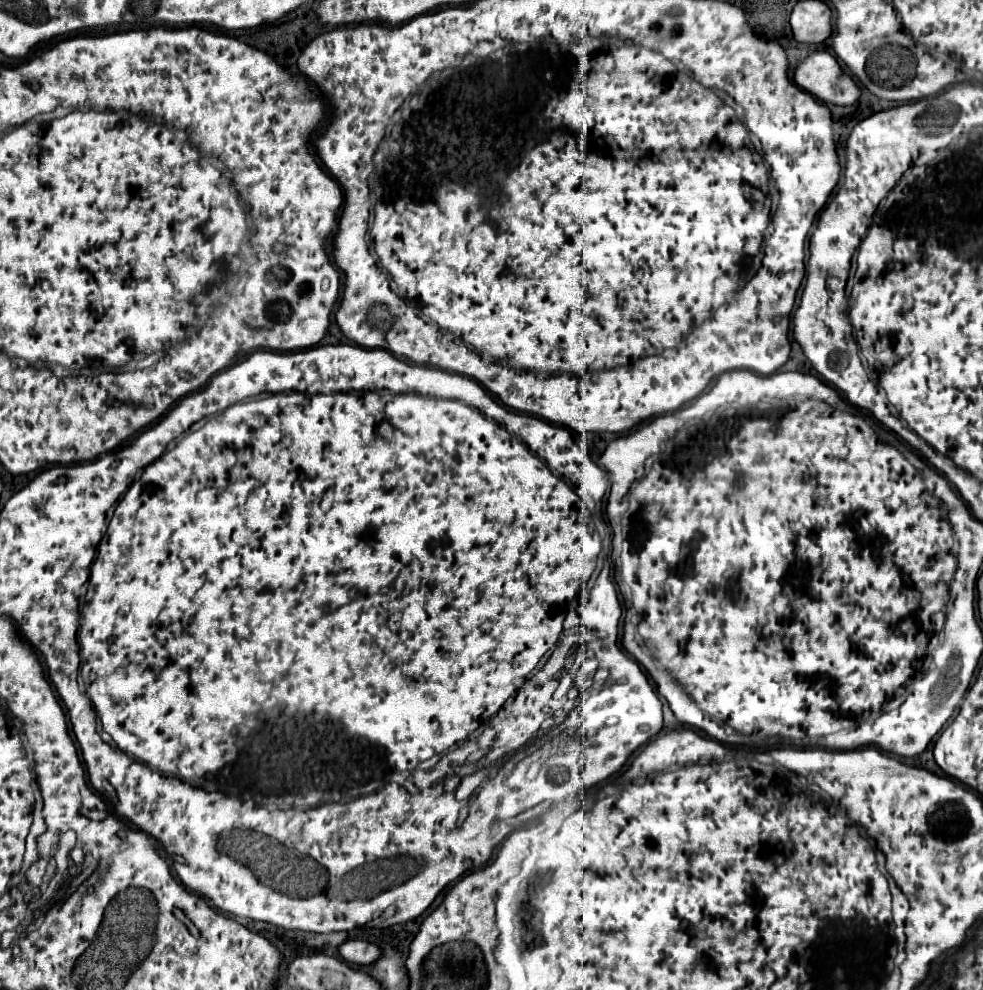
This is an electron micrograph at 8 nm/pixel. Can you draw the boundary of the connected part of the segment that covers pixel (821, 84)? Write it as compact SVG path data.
M826 51L806 57L794 69L794 81L814 97L832 105L846 107L856 103L860 97L856 81L846 75L838 61Z

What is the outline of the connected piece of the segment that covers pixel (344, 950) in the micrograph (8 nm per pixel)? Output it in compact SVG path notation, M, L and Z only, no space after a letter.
M346 941L340 945L340 955L348 961L348 963L354 963L354 965L370 965L374 963L376 959L380 959L382 951L380 947L376 947L374 943L368 943L368 941Z

